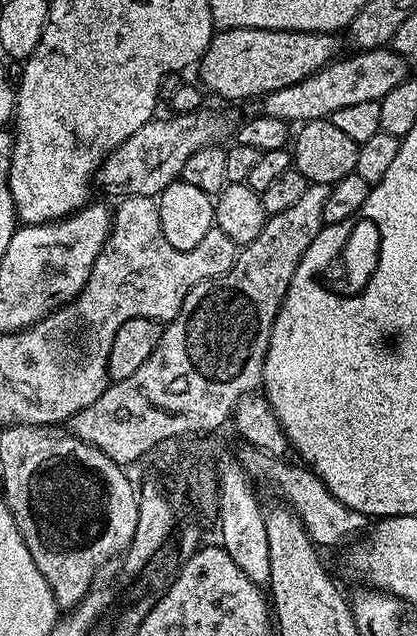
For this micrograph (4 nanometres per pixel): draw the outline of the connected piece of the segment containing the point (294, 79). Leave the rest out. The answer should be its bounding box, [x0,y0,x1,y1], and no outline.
[199,29,337,99]

